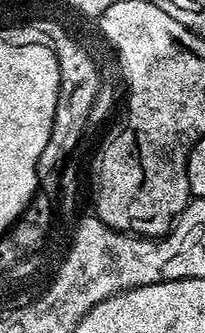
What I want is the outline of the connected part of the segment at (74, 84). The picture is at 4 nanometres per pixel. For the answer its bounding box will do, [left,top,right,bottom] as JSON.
[36,19,101,194]

